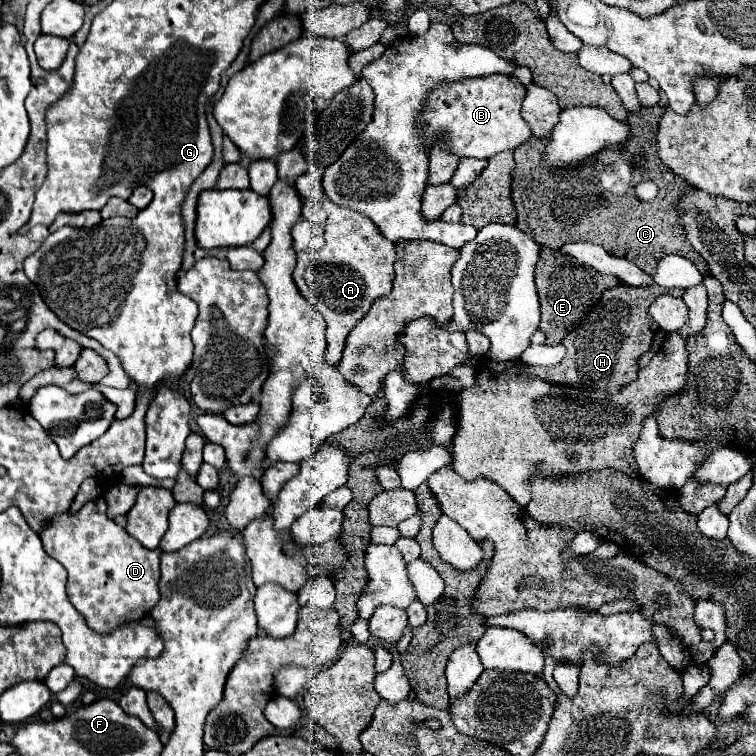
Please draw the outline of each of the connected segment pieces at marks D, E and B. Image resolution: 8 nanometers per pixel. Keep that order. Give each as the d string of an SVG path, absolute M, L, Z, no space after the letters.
M102 498L88 502L78 514L56 516L52 524L40 532L48 554L68 572L66 592L92 630L110 634L122 624L132 624L150 614L160 600L160 550L150 550L132 538L122 526L106 516Z
M542 248L536 264L536 286L542 308L540 330L546 334L546 344L558 344L592 310L604 290L620 284L622 282L612 274L602 274L596 268L584 268L576 264L572 256L566 256L560 250Z
M504 74L442 84L428 96L422 112L422 120L426 122L426 148L430 150L440 140L440 132L448 134L444 146L460 158L490 158L496 152L518 148L530 138L530 128L524 126L520 116L524 96L526 88L514 76Z

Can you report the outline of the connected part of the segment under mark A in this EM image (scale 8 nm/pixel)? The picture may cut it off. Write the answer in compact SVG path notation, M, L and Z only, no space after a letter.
M328 198L322 202L328 212L326 218L326 246L316 252L300 252L298 266L294 270L294 282L302 296L324 316L326 320L326 362L336 366L340 362L346 336L364 318L372 302L386 296L394 280L394 260L396 250L390 240L386 240L376 224L366 216L338 206Z

